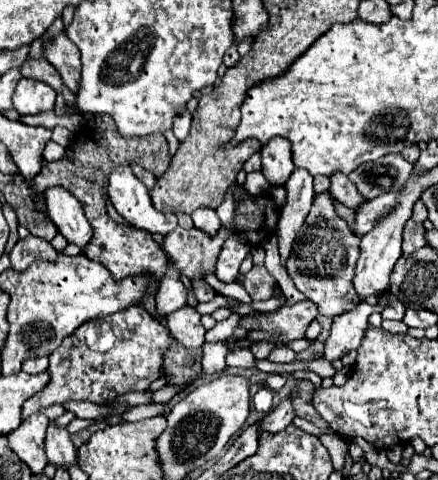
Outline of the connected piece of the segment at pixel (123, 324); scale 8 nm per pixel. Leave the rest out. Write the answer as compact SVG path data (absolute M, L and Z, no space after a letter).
M132 305L126 311L104 317L104 321L108 321L112 325L112 331L116 335L114 347L106 353L90 351L86 347L82 327L78 327L48 357L50 359L50 365L48 365L50 385L46 385L46 389L42 389L42 393L36 393L34 397L30 397L30 401L24 403L22 417L28 417L30 413L40 411L40 407L64 403L68 399L92 401L92 403L110 403L118 395L148 389L148 385L160 377L162 353L172 343L168 329L162 323L158 323L152 315L148 315L142 307L136 307L136 305Z

